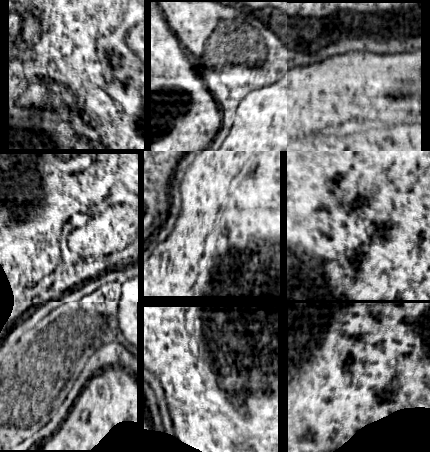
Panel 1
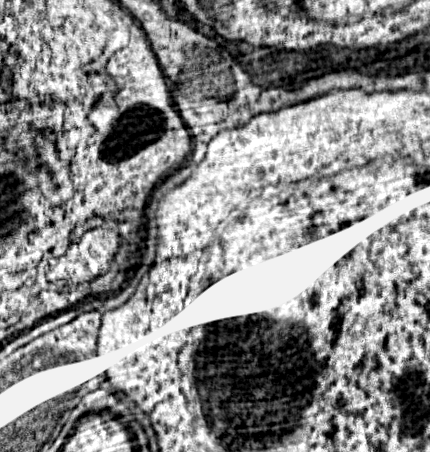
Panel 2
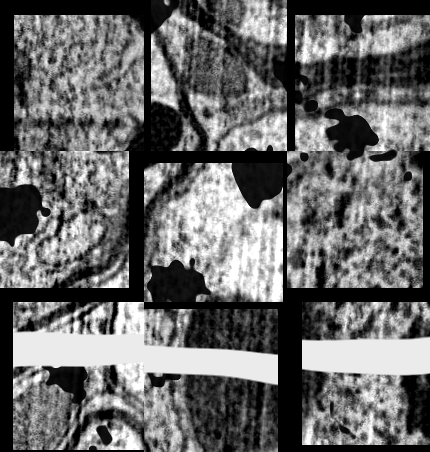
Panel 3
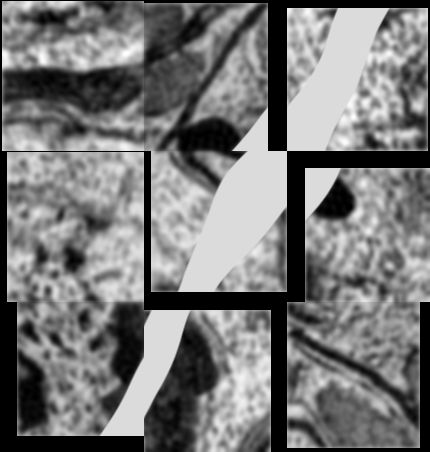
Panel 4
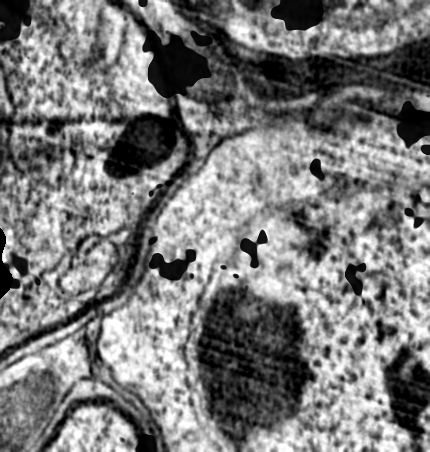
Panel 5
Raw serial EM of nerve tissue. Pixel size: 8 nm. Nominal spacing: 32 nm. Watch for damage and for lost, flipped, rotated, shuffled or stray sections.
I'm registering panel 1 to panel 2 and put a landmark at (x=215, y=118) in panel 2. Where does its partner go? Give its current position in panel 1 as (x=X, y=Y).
(x=243, y=83)

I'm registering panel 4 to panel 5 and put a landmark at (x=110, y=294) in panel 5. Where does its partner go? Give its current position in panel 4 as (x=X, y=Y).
(x=306, y=313)

